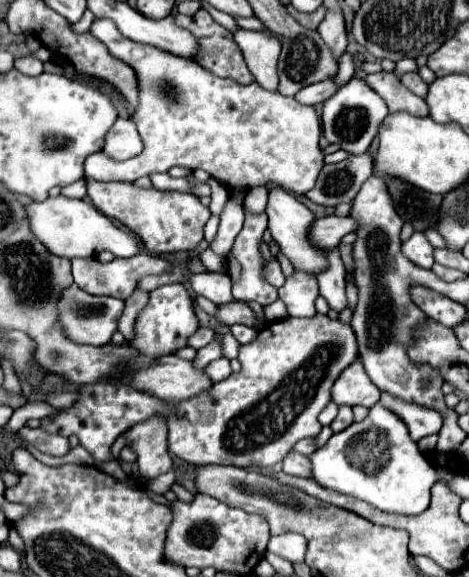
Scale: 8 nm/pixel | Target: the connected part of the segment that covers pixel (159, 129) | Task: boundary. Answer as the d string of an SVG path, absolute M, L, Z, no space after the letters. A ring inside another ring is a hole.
M95 19L89 29L99 41L107 45L111 55L129 63L139 77L139 107L133 113L133 121L143 141L143 151L127 161L111 161L103 153L93 153L85 161L85 179L95 181L135 181L143 175L165 173L167 169L181 165L187 169L203 169L231 191L247 191L251 187L277 183L279 187L305 195L313 189L317 175L323 167L323 151L319 147L321 121L315 107L301 105L293 97L283 97L277 91L267 91L257 83L239 85L231 79L221 79L183 57L163 53L151 45L139 45L119 33L111 19Z

